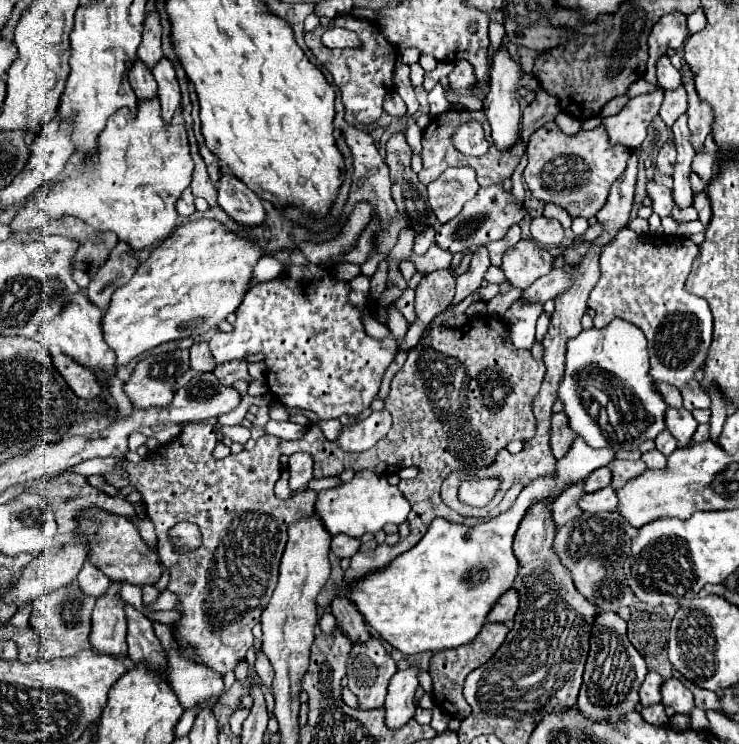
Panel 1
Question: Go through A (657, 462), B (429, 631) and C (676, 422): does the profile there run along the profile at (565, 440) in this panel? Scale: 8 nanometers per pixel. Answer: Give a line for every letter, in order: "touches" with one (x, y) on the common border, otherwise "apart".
A: apart
B: touches (568, 449)
C: apart

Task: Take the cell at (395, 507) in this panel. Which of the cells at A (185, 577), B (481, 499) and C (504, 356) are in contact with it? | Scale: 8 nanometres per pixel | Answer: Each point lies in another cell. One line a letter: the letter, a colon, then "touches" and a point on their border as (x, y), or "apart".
A: touches (314, 503)
B: apart
C: touches (406, 500)

